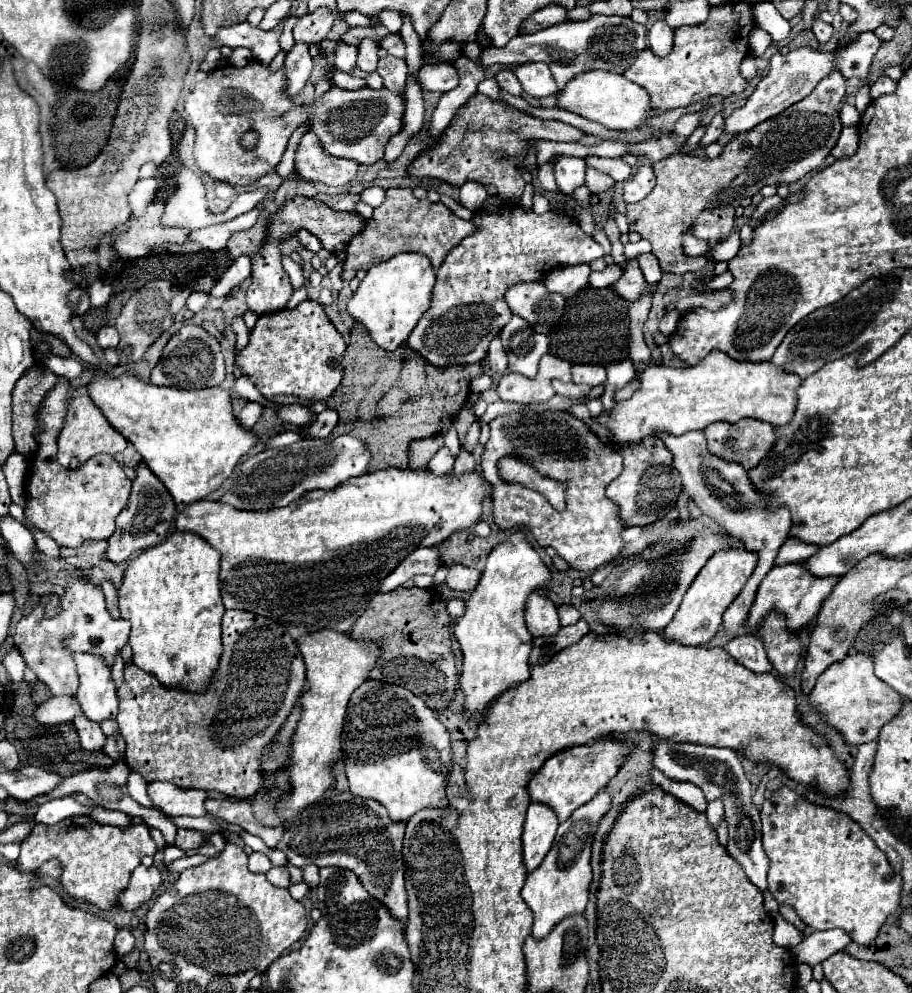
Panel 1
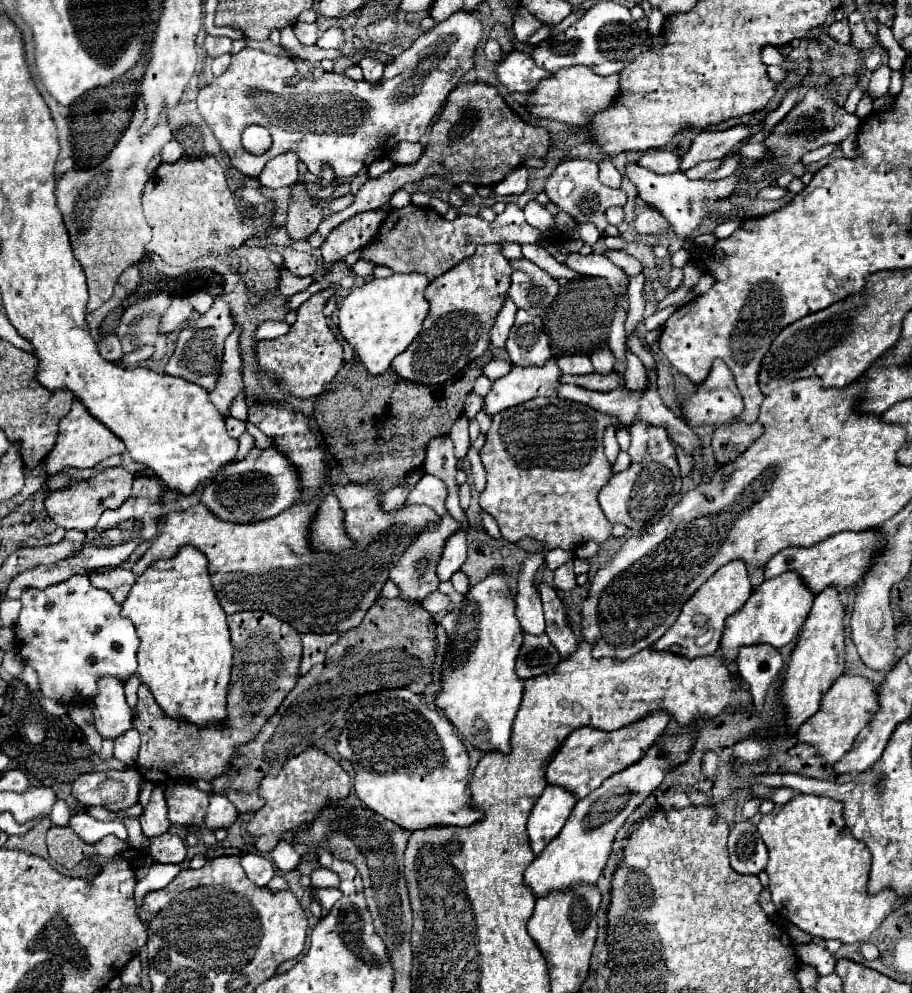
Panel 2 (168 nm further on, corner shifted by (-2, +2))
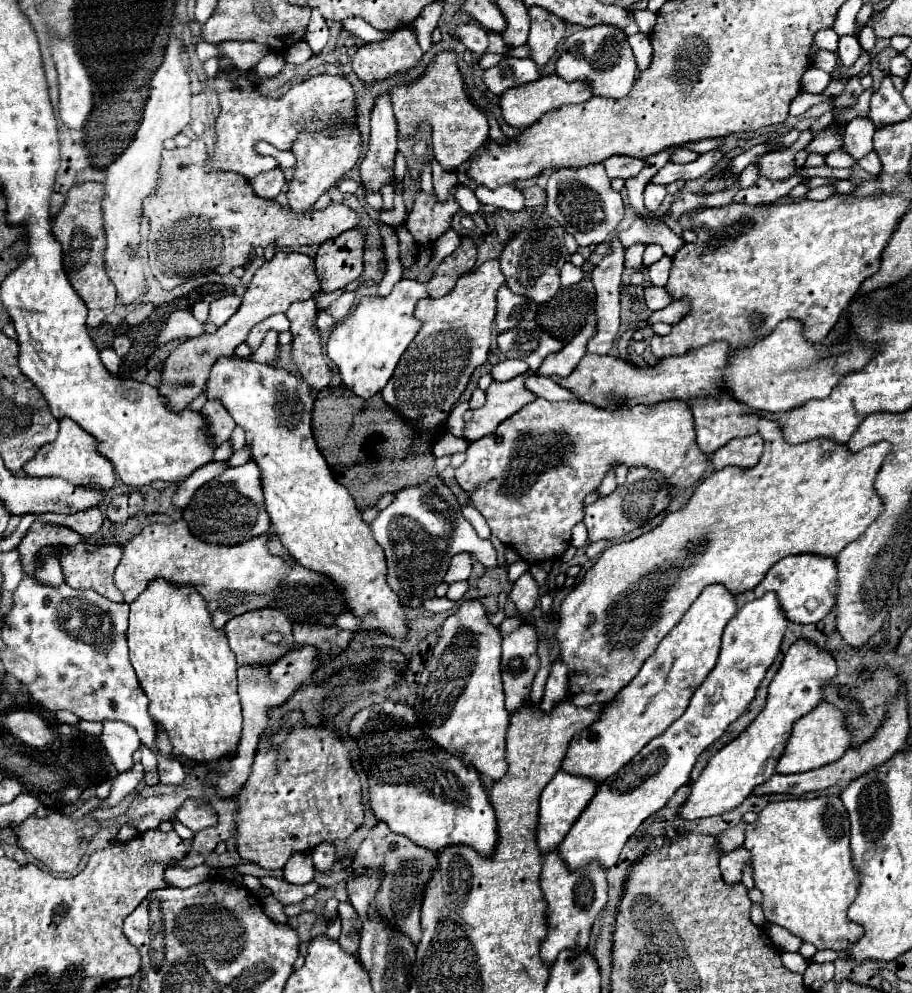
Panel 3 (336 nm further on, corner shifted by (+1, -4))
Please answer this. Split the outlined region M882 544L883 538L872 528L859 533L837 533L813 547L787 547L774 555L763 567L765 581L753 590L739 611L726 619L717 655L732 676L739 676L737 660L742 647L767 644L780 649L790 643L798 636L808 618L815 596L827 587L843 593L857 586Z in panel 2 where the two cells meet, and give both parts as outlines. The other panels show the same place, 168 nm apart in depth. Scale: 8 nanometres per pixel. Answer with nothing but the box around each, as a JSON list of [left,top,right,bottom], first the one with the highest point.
[[763,528,883,596],[717,571,814,676]]

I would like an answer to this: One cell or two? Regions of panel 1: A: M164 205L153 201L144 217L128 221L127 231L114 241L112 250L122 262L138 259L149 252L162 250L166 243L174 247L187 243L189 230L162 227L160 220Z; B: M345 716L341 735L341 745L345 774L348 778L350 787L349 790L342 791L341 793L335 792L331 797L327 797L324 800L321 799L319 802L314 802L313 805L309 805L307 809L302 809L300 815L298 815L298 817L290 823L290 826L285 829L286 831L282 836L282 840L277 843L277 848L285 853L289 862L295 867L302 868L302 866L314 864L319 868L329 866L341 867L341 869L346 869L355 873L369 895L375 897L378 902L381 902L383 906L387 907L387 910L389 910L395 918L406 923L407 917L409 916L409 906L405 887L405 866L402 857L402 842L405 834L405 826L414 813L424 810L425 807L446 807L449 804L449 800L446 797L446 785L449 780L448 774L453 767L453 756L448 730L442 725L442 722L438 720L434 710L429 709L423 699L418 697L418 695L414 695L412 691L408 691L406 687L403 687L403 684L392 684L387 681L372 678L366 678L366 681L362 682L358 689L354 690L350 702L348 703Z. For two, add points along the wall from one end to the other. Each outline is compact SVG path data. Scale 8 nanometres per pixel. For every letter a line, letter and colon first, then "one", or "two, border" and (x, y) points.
A: one
B: two, border (348, 790), (359, 797), (374, 799), (386, 810), (392, 821), (401, 821), (405, 825)

